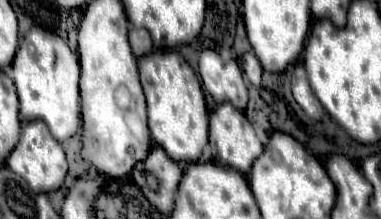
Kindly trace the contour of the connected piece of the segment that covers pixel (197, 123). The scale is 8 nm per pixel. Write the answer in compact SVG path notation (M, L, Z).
M151 50L139 58L141 84L147 98L151 140L175 162L197 162L207 144L207 106L197 74L179 52Z

